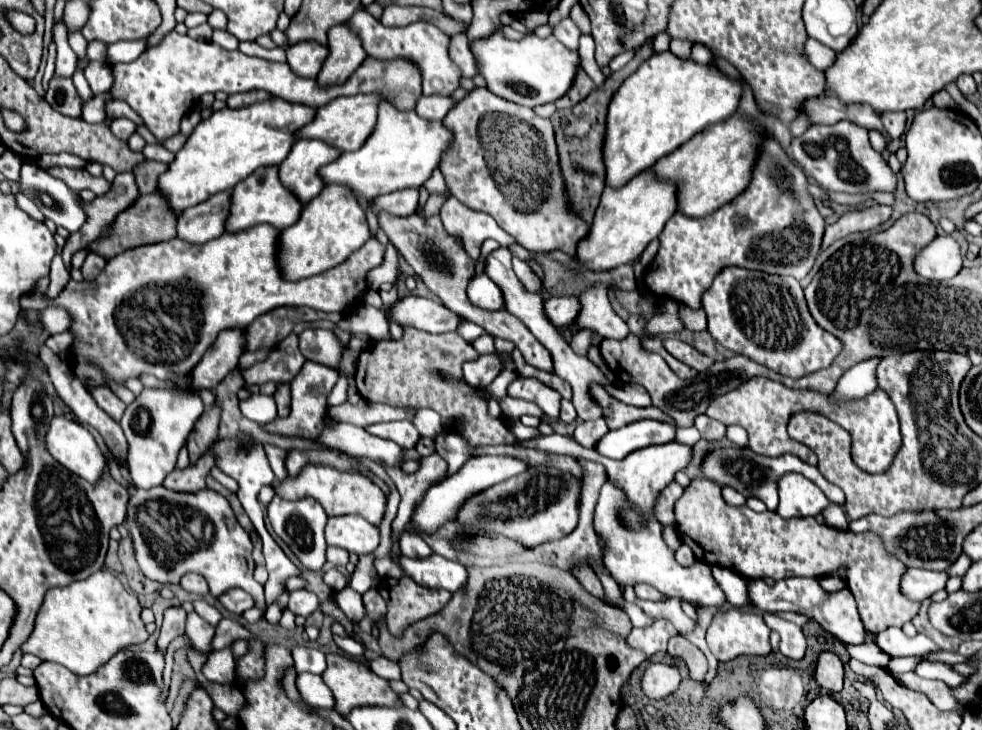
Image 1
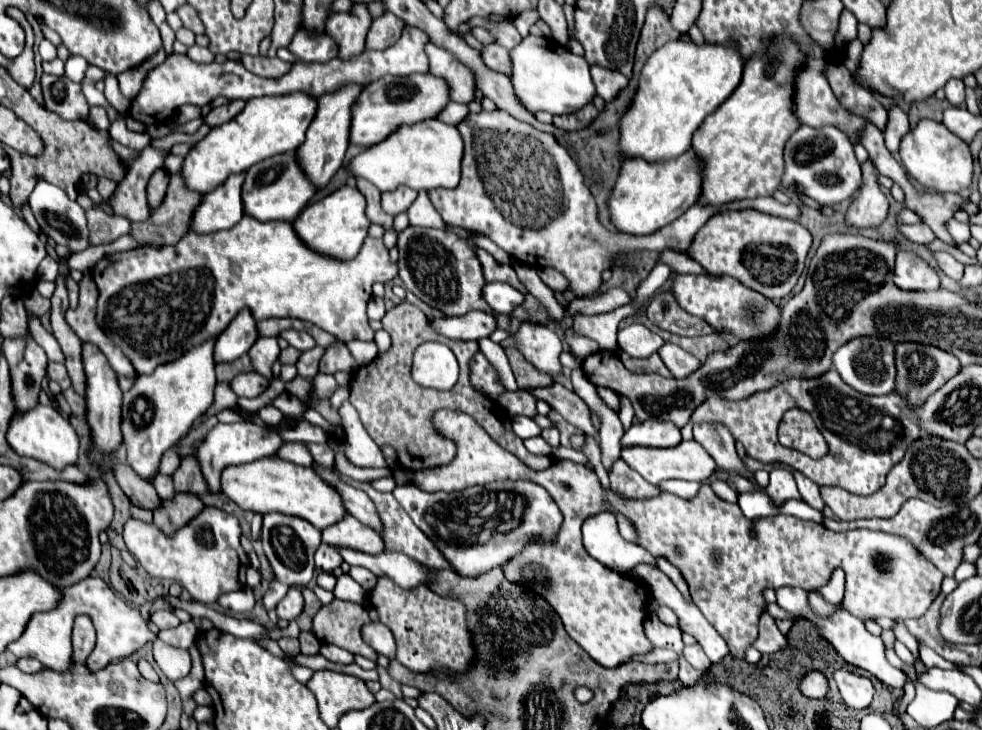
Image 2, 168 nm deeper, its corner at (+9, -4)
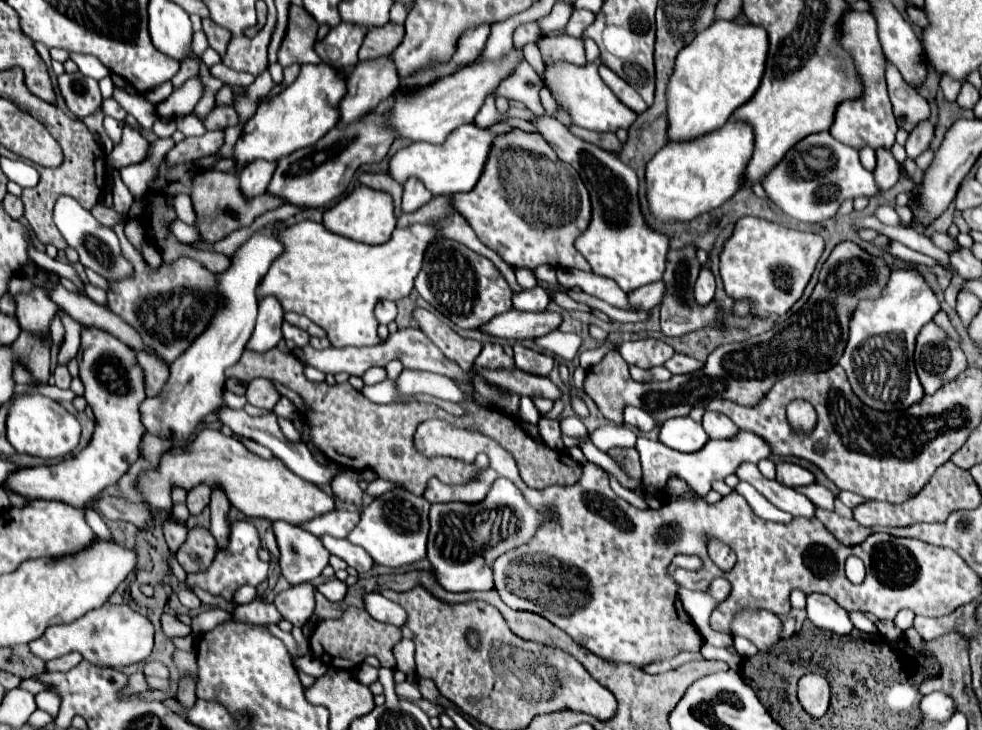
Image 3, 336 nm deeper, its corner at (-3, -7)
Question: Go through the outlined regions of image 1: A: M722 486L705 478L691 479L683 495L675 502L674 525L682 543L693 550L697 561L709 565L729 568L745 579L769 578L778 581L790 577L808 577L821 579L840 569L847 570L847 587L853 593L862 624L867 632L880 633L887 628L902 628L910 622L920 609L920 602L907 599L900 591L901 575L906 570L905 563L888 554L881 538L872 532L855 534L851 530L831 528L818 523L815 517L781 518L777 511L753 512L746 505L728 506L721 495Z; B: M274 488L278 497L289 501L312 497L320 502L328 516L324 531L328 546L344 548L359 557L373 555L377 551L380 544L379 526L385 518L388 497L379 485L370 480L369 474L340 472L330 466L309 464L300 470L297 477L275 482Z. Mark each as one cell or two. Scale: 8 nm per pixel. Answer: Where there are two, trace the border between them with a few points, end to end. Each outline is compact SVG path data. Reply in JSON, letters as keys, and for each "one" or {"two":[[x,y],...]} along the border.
{"A":"one","B":{"two":[[328,517],[332,515],[357,514],[378,527]]}}

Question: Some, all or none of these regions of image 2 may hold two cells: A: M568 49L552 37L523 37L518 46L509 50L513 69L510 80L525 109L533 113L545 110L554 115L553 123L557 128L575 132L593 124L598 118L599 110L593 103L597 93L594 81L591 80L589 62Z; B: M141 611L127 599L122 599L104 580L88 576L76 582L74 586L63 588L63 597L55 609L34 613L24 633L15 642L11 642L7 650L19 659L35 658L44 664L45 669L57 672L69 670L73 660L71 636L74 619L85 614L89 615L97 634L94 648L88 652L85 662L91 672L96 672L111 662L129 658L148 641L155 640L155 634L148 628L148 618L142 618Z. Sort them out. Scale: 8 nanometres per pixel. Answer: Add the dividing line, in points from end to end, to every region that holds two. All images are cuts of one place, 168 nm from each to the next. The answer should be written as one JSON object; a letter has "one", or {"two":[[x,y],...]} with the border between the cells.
{"A":{"two":[[592,103],[587,103],[571,113],[554,115]]},"B":"one"}

